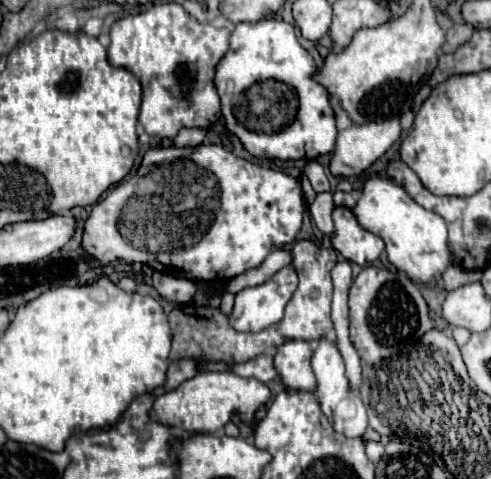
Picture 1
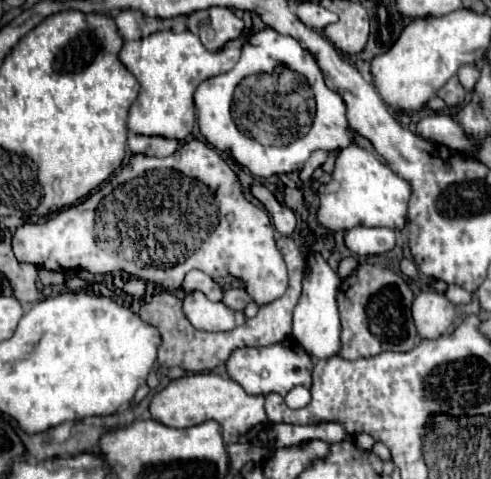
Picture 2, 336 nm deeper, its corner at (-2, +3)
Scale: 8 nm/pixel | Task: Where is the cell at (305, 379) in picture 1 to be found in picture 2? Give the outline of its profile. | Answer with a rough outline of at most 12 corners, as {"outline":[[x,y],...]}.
{"outline":[[296,341],[236,349],[228,377],[248,395],[310,387]]}

